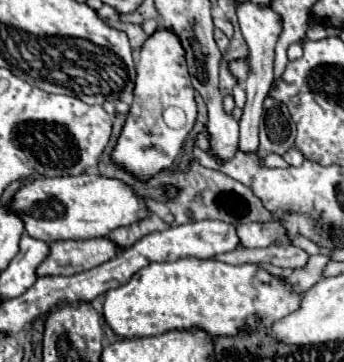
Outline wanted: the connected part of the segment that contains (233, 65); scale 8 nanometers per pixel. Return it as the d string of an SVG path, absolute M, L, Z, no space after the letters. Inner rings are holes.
M249 55L227 61L227 69L229 69L229 73L231 73L237 81L245 81L245 79L247 79L247 73L251 71L249 67L251 67L251 65L249 65Z

